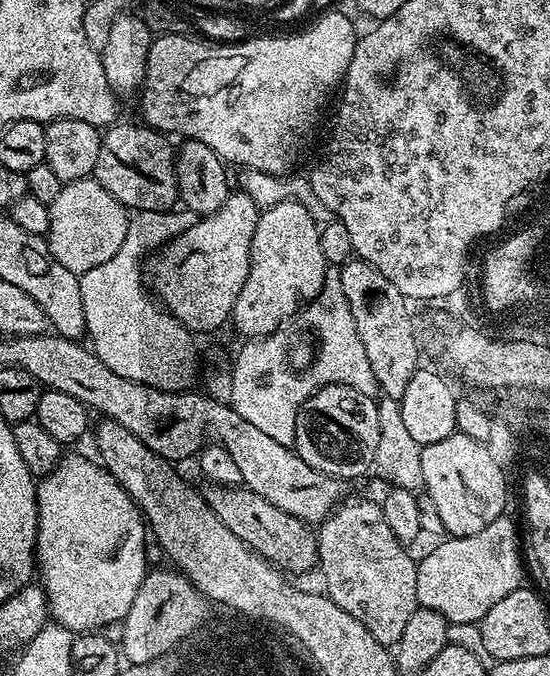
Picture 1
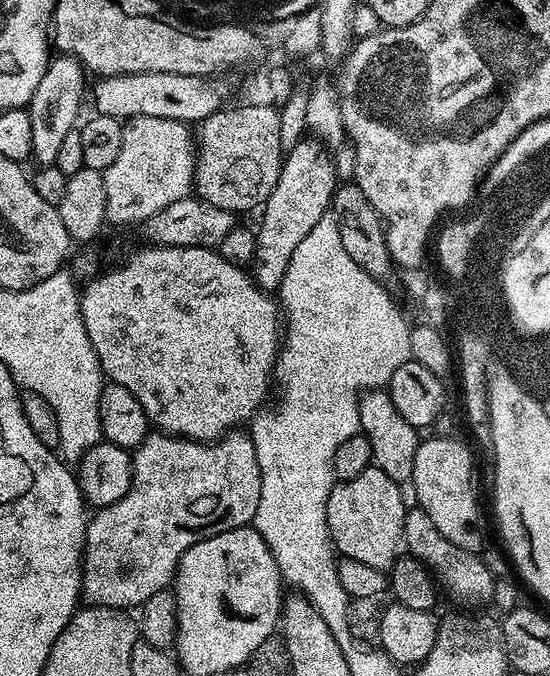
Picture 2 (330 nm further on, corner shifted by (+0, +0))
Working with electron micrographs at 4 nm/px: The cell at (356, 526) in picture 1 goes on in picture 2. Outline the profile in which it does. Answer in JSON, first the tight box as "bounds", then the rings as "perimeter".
{"bounds":[326,466,406,573],"perimeter":[[[375,466],[362,470],[358,478],[333,483],[330,498],[326,502],[326,522],[333,545],[341,557],[349,556],[358,562],[366,562],[366,566],[374,566],[374,570],[382,570],[385,573],[395,566],[396,559],[402,552],[406,511],[400,489],[401,485],[397,480],[382,474],[382,470]]]}

